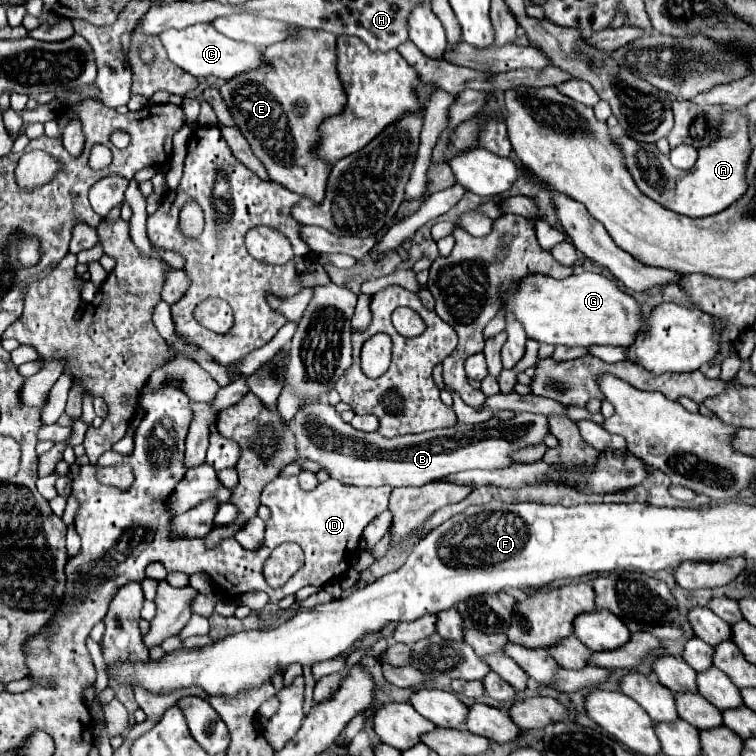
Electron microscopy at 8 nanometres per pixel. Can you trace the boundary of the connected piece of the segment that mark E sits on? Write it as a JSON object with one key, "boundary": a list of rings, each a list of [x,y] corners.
{"boundary":[[[305,30],[299,44],[295,44],[295,40],[285,40],[283,44],[265,48],[263,54],[267,56],[271,68],[263,68],[263,72],[249,72],[247,76],[237,76],[235,80],[229,80],[225,86],[221,86],[221,96],[229,104],[237,128],[249,140],[255,156],[265,164],[271,180],[317,204],[325,198],[327,178],[331,172],[331,162],[315,156],[315,148],[319,144],[319,124],[331,116],[341,114],[347,104],[347,94],[337,76],[335,44],[337,38],[329,32]]]}

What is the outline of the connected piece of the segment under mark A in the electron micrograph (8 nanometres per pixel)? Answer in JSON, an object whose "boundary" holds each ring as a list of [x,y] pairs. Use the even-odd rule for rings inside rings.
{"boundary":[[[725,110],[723,112],[723,120],[719,124],[717,130],[717,138],[709,144],[699,148],[699,160],[695,164],[693,170],[677,170],[669,158],[665,154],[661,154],[653,144],[643,144],[631,138],[619,138],[617,144],[623,148],[625,154],[625,164],[629,168],[629,172],[633,172],[633,178],[639,186],[639,190],[649,196],[651,200],[655,200],[657,204],[661,204],[663,208],[669,208],[671,212],[689,216],[689,218],[705,218],[705,216],[713,216],[723,212],[725,208],[729,208],[735,200],[739,200],[745,192],[747,192],[747,180],[745,180],[745,172],[747,172],[747,164],[749,164],[749,156],[751,156],[751,144],[749,144],[749,120],[739,112],[739,110]]]}

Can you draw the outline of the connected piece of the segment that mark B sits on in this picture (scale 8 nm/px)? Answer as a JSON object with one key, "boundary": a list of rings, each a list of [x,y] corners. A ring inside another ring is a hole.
{"boundary":[[[327,402],[309,404],[293,418],[293,434],[297,438],[299,454],[307,460],[319,462],[331,478],[351,486],[423,486],[441,480],[461,470],[495,470],[511,462],[511,454],[529,444],[543,442],[547,434],[547,418],[543,414],[521,412],[509,422],[491,418],[483,424],[457,424],[451,428],[437,428],[421,434],[403,434],[385,438],[379,432],[359,432],[345,424],[333,406]]]}

